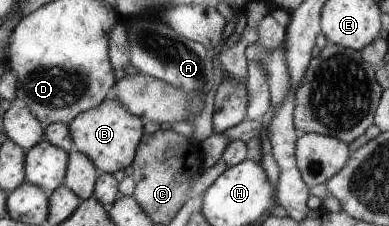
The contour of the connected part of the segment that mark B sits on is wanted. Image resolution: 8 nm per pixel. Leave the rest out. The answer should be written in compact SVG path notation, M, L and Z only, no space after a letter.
M106 99L97 108L87 110L68 124L76 152L86 155L98 171L114 174L123 171L136 159L137 146L144 138L142 118L130 114L117 100Z

